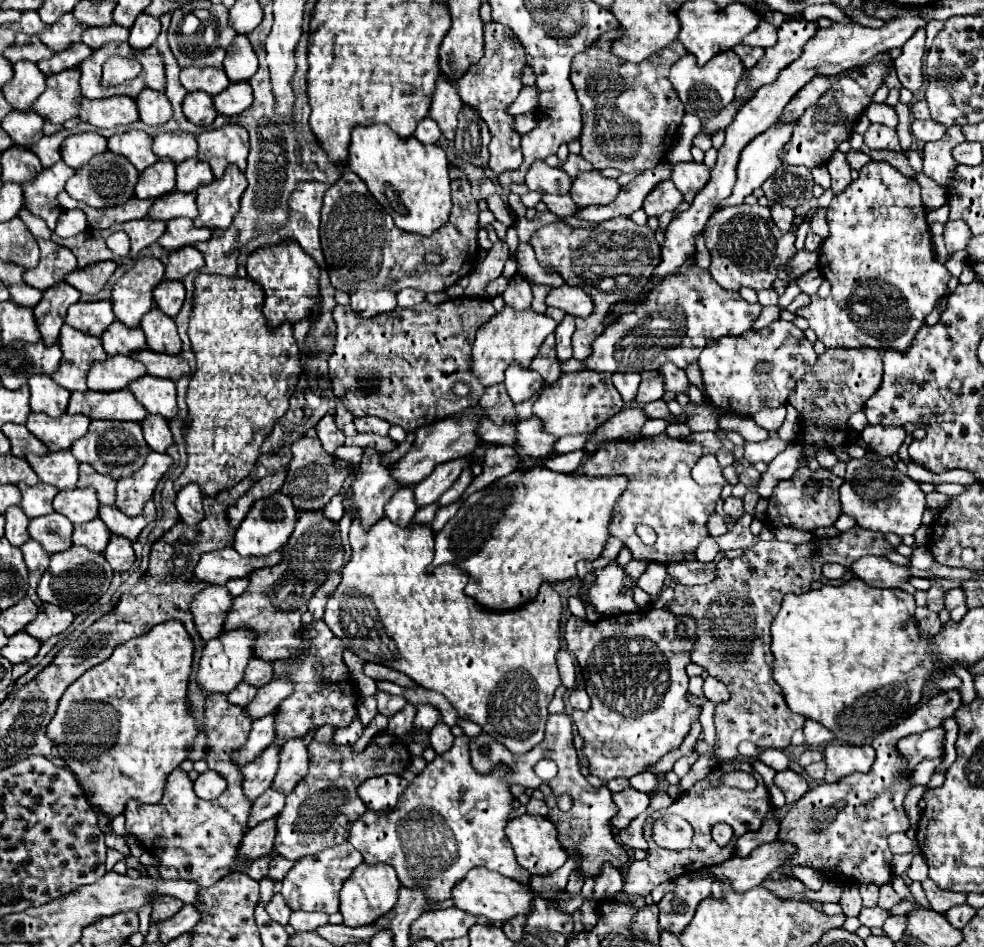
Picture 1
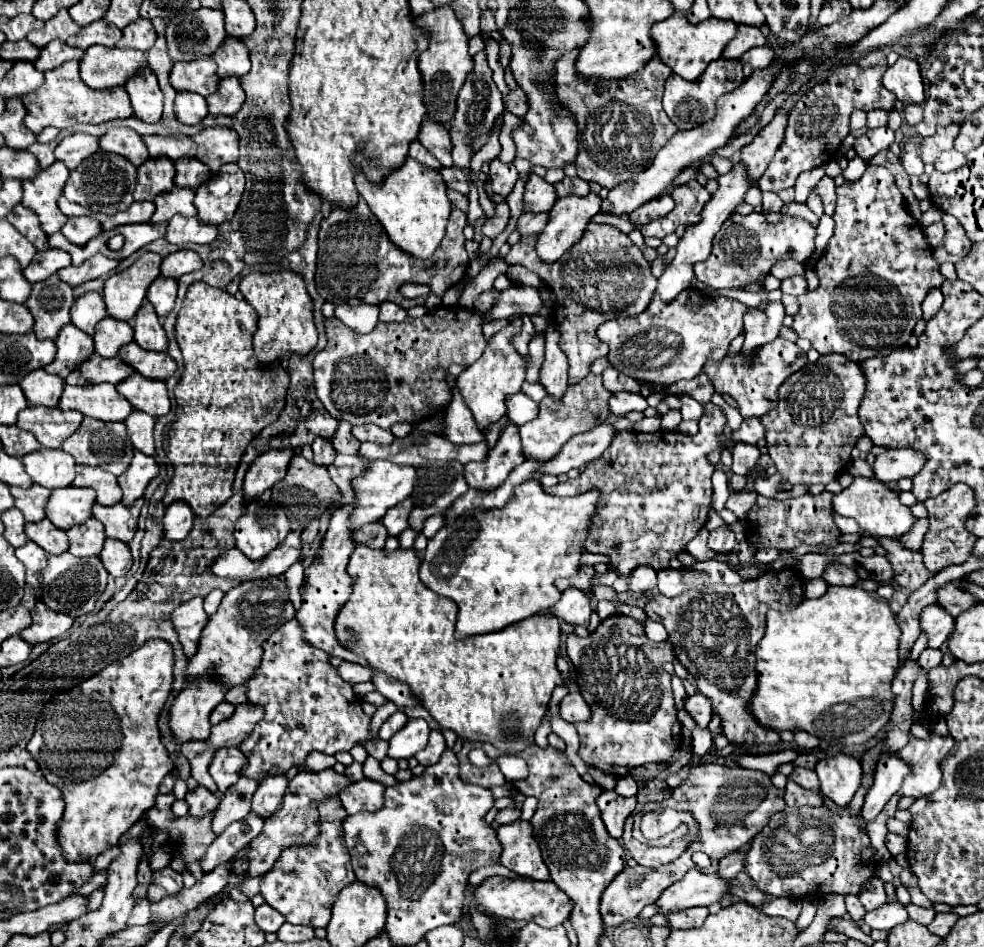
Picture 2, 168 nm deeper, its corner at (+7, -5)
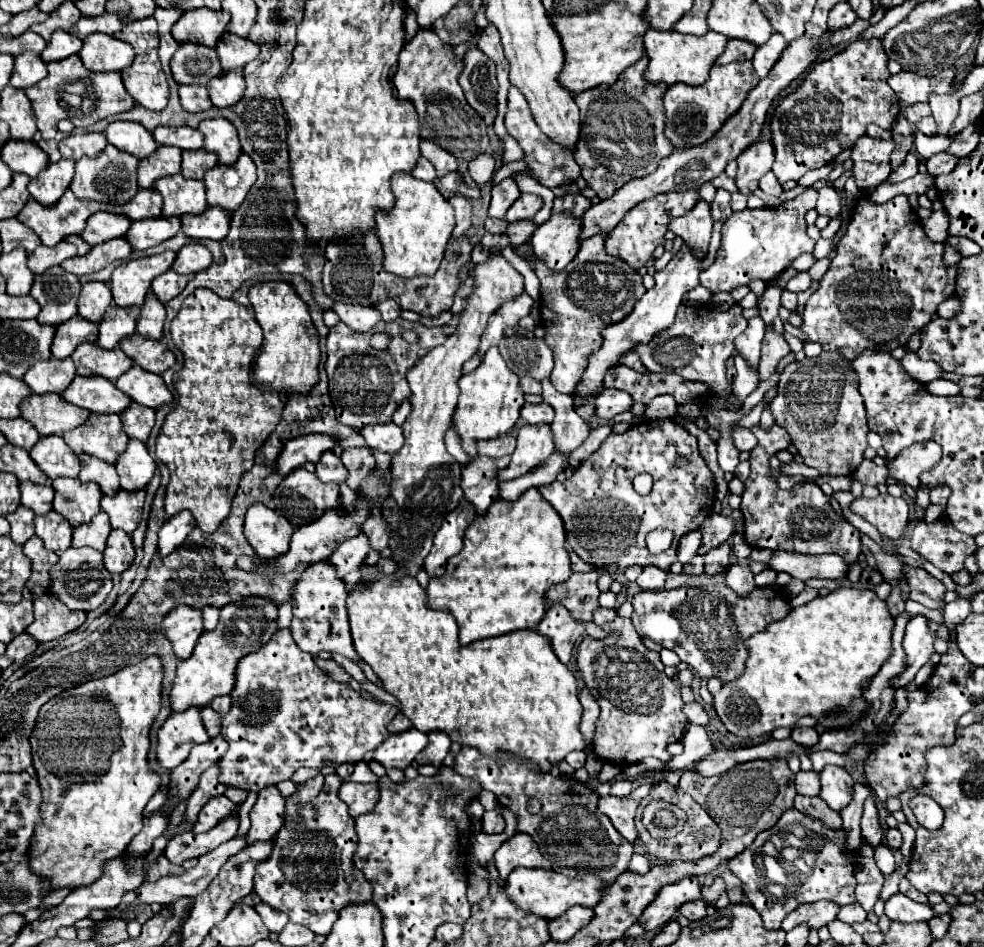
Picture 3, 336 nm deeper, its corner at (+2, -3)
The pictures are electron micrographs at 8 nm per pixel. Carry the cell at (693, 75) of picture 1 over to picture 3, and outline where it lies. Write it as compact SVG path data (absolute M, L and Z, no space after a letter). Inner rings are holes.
M732 61L728 65L714 65L710 69L710 79L704 85L690 87L686 83L674 83L668 87L664 95L666 109L666 137L672 141L676 149L694 147L708 141L722 123L738 111L748 91L758 83L758 75L754 75L754 67L750 61Z

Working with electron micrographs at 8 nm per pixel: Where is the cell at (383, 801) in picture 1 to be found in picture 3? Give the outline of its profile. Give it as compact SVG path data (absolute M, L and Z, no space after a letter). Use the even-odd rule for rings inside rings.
M346 781L346 783L342 783L338 795L348 805L348 811L350 811L352 817L370 813L374 809L374 805L378 803L378 799L380 799L380 791L378 791L376 783Z

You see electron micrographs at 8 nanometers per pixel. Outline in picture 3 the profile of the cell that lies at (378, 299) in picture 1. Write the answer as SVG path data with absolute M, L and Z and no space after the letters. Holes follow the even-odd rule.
M336 301L334 303L334 311L338 313L338 317L340 317L342 323L346 323L350 329L360 331L360 333L370 331L380 321L380 315L378 315L376 307L346 305L342 301Z

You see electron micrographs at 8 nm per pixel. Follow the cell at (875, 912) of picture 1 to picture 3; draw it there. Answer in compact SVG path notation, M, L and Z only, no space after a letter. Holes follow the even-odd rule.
M896 893L886 901L884 913L888 915L890 921L898 921L898 923L916 923L916 921L928 921L918 917L934 917L930 905L920 905L916 901L910 901L902 893Z

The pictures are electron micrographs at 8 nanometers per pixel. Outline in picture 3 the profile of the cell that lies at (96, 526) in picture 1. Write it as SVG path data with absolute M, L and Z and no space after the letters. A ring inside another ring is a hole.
M100 511L90 523L84 523L74 529L72 547L92 547L96 551L104 551L110 531L112 527L110 527L108 515Z

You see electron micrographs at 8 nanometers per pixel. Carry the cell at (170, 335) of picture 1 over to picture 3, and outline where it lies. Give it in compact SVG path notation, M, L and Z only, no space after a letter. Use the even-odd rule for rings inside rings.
M146 295L146 301L142 305L142 313L138 317L136 323L136 331L152 341L160 341L162 339L162 327L164 327L164 319L166 319L166 309L162 303L158 303L158 299L154 299L154 295Z

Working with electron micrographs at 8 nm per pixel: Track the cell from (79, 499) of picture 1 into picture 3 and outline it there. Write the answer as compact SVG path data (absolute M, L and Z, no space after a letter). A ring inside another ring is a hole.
M54 479L54 511L60 513L72 527L90 523L100 513L102 491L98 483L82 483L80 479Z

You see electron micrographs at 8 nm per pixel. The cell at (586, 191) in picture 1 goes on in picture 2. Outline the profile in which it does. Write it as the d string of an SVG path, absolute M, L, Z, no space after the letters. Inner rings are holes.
M589 193L587 197L569 195L557 199L549 211L547 227L537 237L537 255L545 263L561 259L581 237L593 215L601 211L601 197Z

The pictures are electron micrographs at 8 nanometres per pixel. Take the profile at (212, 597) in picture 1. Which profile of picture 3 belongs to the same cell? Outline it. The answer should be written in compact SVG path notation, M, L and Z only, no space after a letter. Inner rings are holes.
M178 605L166 619L162 621L162 631L174 645L174 653L180 659L188 659L196 647L198 637L204 631L204 621L202 621L202 609L188 607L188 605Z

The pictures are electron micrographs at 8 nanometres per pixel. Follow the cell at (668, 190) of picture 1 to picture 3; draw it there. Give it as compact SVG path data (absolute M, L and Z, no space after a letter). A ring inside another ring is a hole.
M684 191L684 193L666 193L666 195L656 195L654 199L646 199L638 203L632 211L626 213L622 223L614 227L606 239L606 251L610 255L624 259L630 267L642 269L650 259L652 253L658 245L664 245L664 233L668 231L668 223L676 215L684 215L694 207L694 203L700 199L698 191Z

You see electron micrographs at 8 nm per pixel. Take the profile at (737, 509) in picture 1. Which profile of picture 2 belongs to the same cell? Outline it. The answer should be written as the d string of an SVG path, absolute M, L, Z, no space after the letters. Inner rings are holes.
M721 527L717 531L711 531L711 535L709 535L709 549L713 553L717 553L717 555L731 553L735 543L737 543L735 535L733 535L733 531L729 527Z

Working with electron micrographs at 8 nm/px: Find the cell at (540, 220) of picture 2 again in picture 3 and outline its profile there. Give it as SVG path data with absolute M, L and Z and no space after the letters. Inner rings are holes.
M518 221L518 223L508 225L506 235L510 237L510 245L512 245L512 247L518 247L518 245L522 245L524 241L528 241L528 239L534 235L534 231L536 231L534 221Z

